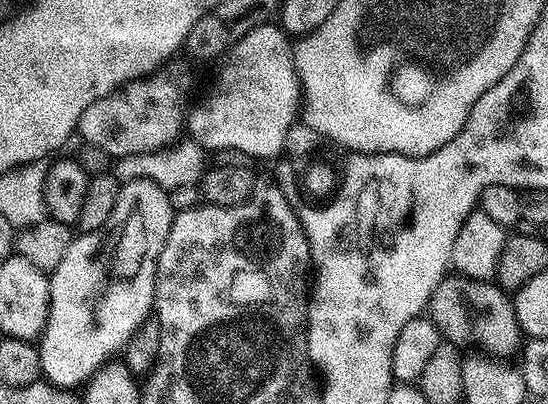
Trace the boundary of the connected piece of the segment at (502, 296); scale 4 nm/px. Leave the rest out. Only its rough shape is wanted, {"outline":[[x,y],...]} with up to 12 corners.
{"outline":[[447,275],[427,313],[442,338],[516,354],[523,334],[492,280]]}

